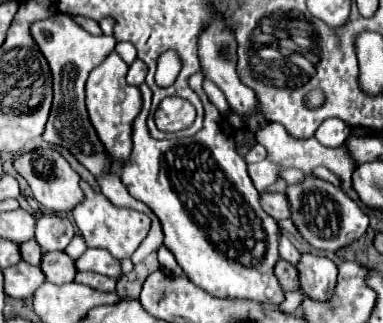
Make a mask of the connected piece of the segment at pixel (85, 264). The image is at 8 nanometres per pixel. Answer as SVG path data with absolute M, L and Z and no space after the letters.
M86 249L76 259L76 269L78 271L94 271L94 273L102 273L108 277L120 275L120 263L104 249Z

